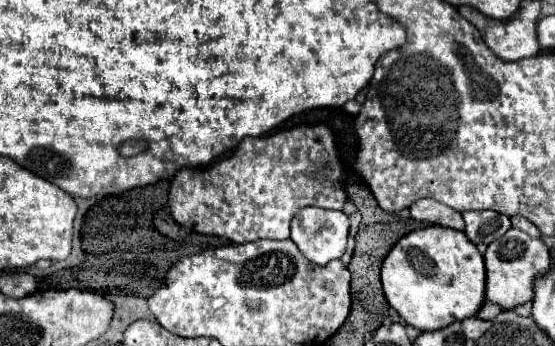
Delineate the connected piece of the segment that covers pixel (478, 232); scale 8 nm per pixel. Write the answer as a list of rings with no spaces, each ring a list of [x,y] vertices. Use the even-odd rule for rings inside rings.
[[[492,210],[464,212],[462,216],[466,222],[464,234],[474,244],[490,244],[492,240],[498,240],[500,236],[504,236],[506,230],[512,226],[508,216],[492,212]]]

